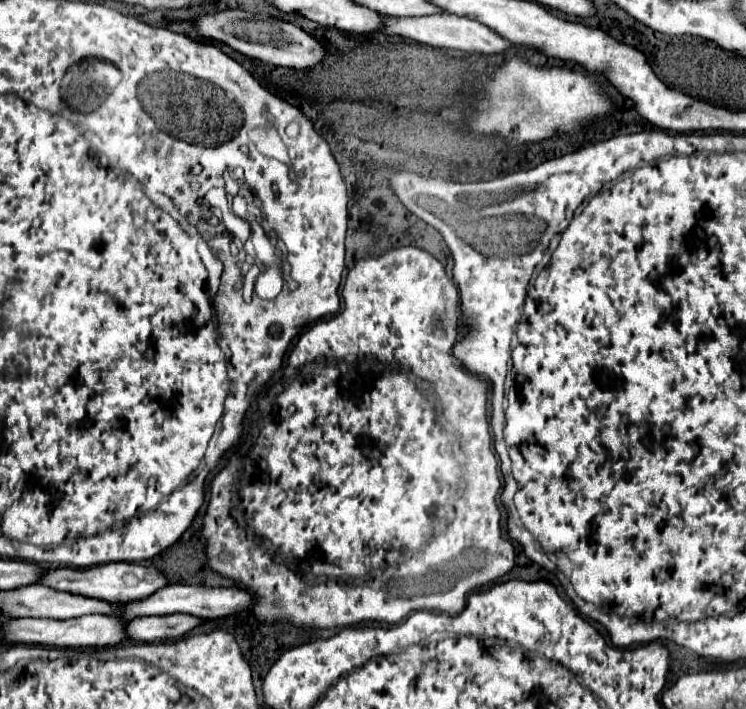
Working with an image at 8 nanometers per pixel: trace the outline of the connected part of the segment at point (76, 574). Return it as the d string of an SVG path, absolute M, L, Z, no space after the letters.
M107 563L107 565L97 565L89 569L47 569L41 573L39 583L45 587L51 587L55 591L63 593L77 593L83 597L97 597L101 601L117 603L117 601L133 601L139 597L147 597L155 593L157 589L167 585L167 579L163 573L159 573L155 567L143 567L137 563Z

